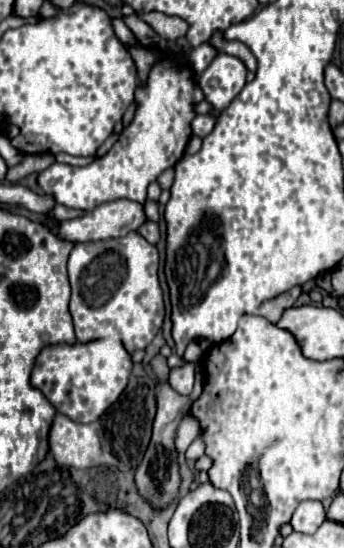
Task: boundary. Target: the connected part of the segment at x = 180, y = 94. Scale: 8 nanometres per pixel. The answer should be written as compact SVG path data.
M167 55L151 69L149 79L147 79L147 87L137 87L135 97L137 97L137 103L139 103L135 119L121 133L119 141L111 147L111 151L107 155L103 155L101 159L95 159L87 167L69 167L69 165L63 165L63 163L55 163L39 175L37 181L39 181L41 189L47 195L53 193L55 203L61 203L61 205L71 207L71 209L81 209L81 211L95 209L97 203L107 203L107 201L115 201L115 199L131 199L131 201L137 201L137 203L145 203L149 183L153 183L167 167L171 167L179 161L179 157L185 153L185 145L189 141L187 121L191 121L191 117L195 117L193 103L203 99L201 89L195 87L195 83L193 83L191 71L185 65L181 65L181 69L179 69L175 65L175 61Z

